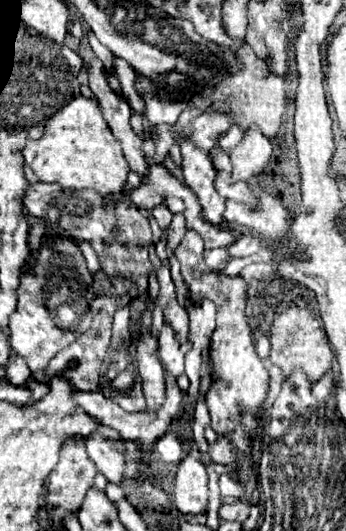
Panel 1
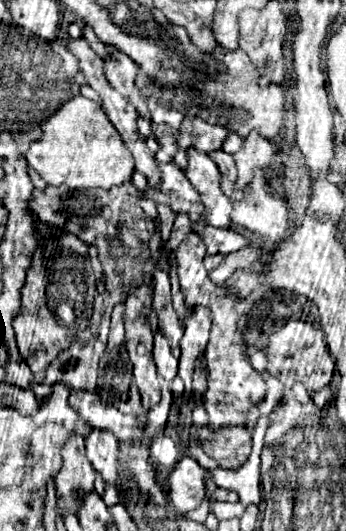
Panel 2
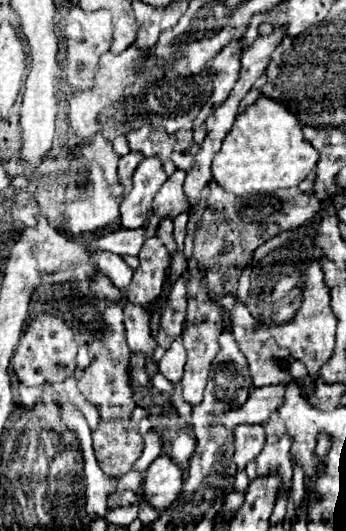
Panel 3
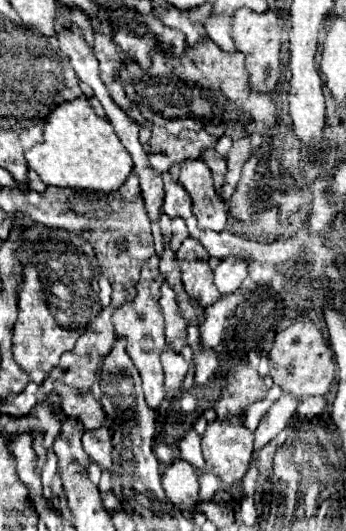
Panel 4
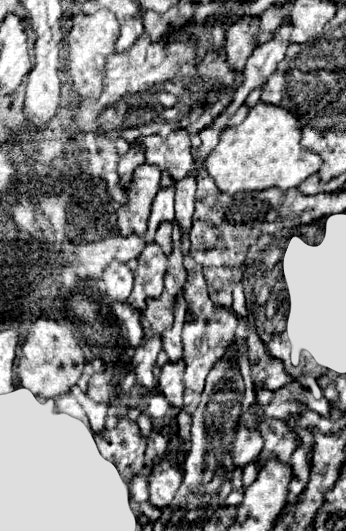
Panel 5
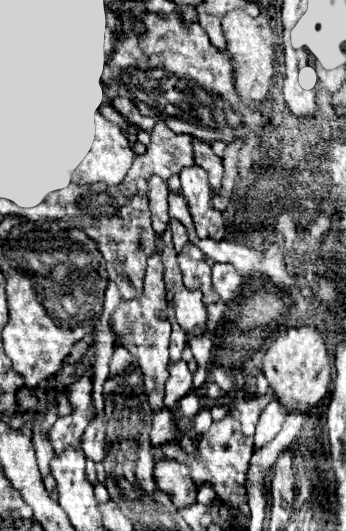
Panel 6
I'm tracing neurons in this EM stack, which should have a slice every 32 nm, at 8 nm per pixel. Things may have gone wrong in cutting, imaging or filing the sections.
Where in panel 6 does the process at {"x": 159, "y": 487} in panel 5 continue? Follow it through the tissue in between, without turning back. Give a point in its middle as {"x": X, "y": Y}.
{"x": 183, "y": 491}

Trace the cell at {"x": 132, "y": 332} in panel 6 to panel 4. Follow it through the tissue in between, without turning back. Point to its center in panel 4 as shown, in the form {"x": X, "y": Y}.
{"x": 141, "y": 321}

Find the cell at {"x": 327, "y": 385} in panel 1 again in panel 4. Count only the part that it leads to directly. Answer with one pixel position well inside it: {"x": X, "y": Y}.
{"x": 313, "y": 406}

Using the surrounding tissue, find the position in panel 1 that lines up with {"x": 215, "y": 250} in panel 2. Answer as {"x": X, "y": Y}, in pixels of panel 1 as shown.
{"x": 212, "y": 247}

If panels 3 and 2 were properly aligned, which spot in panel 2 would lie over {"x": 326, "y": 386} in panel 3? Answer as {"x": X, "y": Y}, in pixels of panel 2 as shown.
{"x": 25, "y": 392}

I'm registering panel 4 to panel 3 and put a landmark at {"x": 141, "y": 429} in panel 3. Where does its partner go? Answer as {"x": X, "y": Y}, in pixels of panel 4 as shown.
{"x": 204, "y": 430}

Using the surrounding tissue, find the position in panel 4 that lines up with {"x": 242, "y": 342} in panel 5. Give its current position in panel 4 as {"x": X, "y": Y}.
{"x": 103, "y": 338}

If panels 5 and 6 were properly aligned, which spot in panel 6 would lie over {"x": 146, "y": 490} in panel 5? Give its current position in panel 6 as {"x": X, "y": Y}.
{"x": 200, "y": 492}

